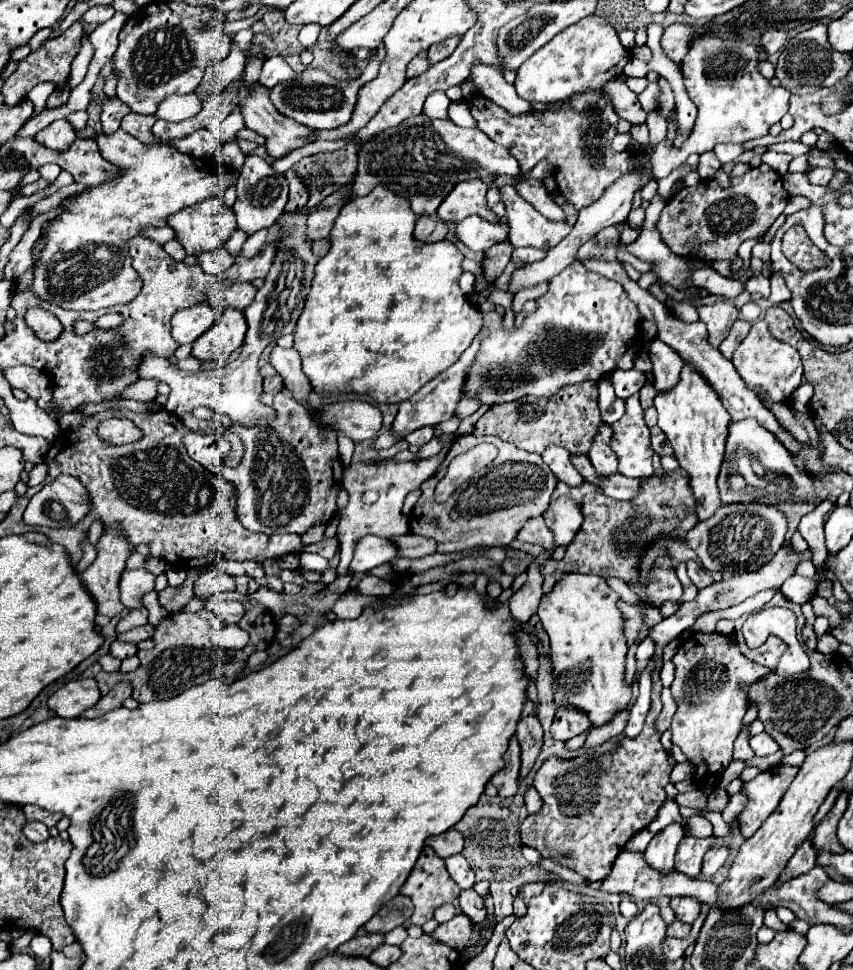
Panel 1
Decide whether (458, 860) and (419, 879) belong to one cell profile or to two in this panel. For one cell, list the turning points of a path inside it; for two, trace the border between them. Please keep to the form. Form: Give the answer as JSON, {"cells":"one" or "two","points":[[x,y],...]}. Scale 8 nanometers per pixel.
{"cells":"two","points":[[445,860],[445,865],[447,871],[449,872],[450,878],[458,885],[458,890],[461,891]]}

